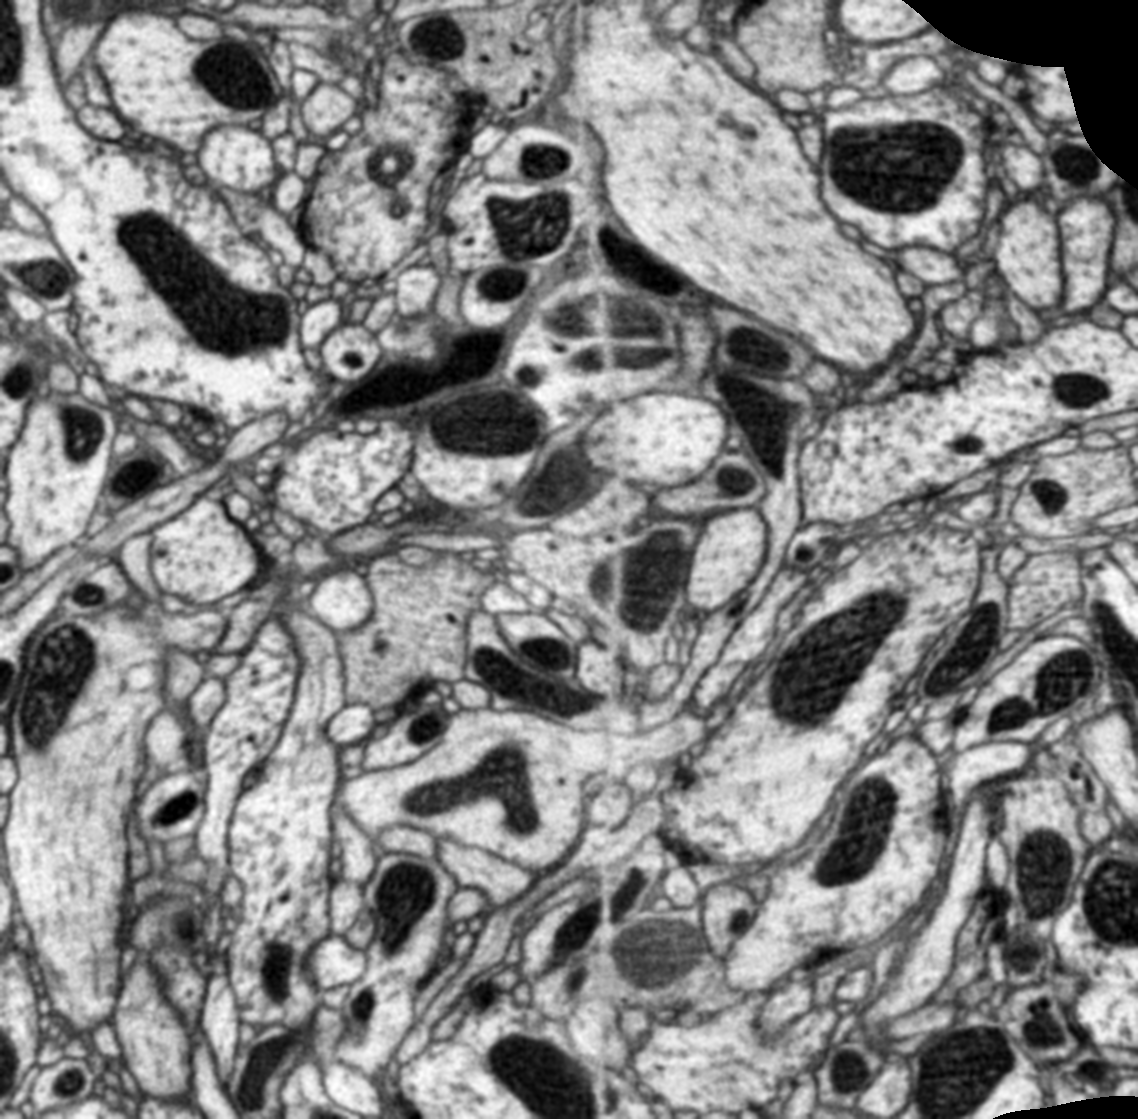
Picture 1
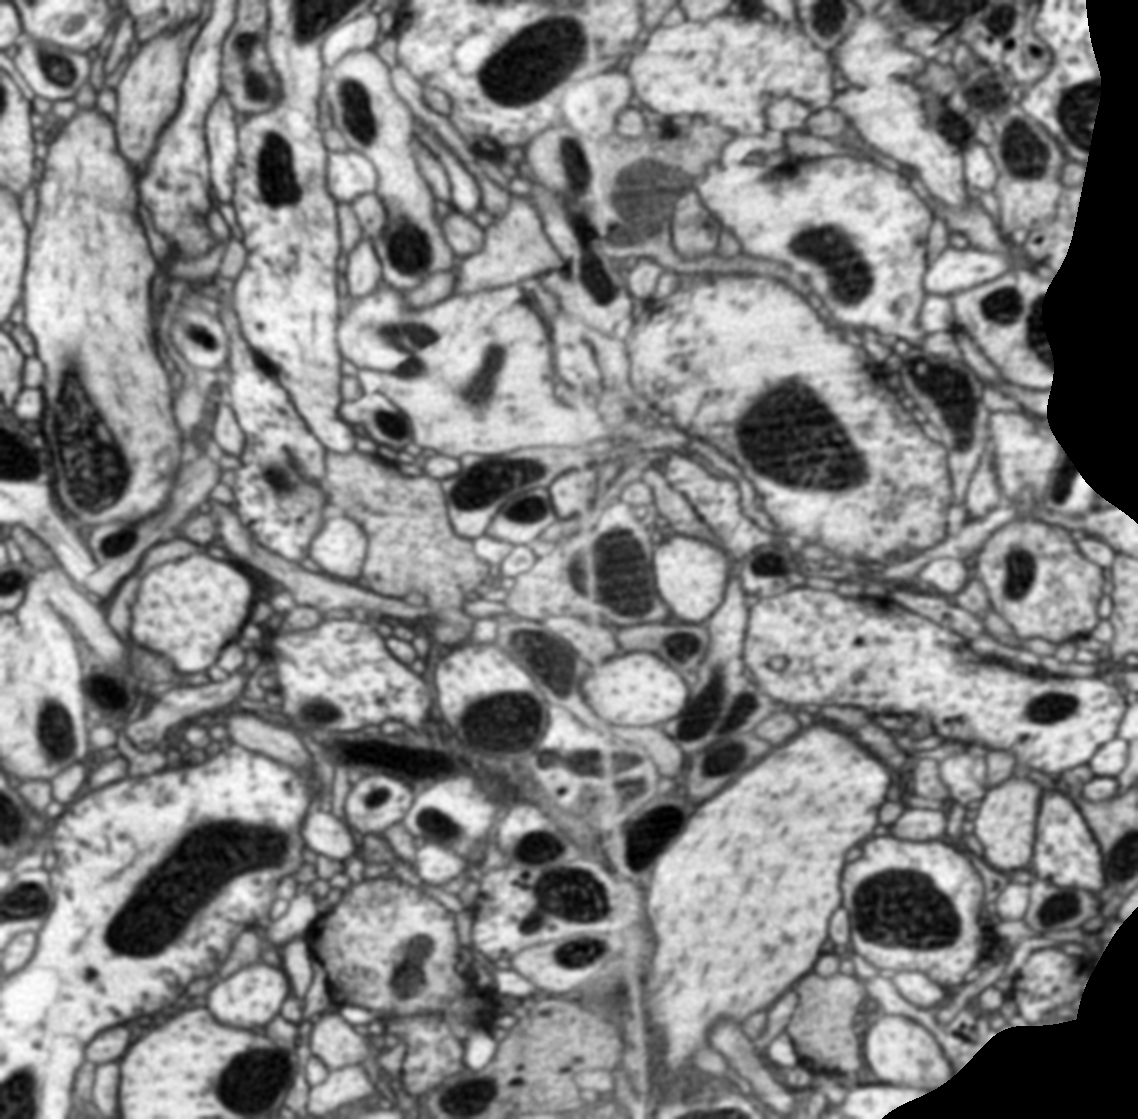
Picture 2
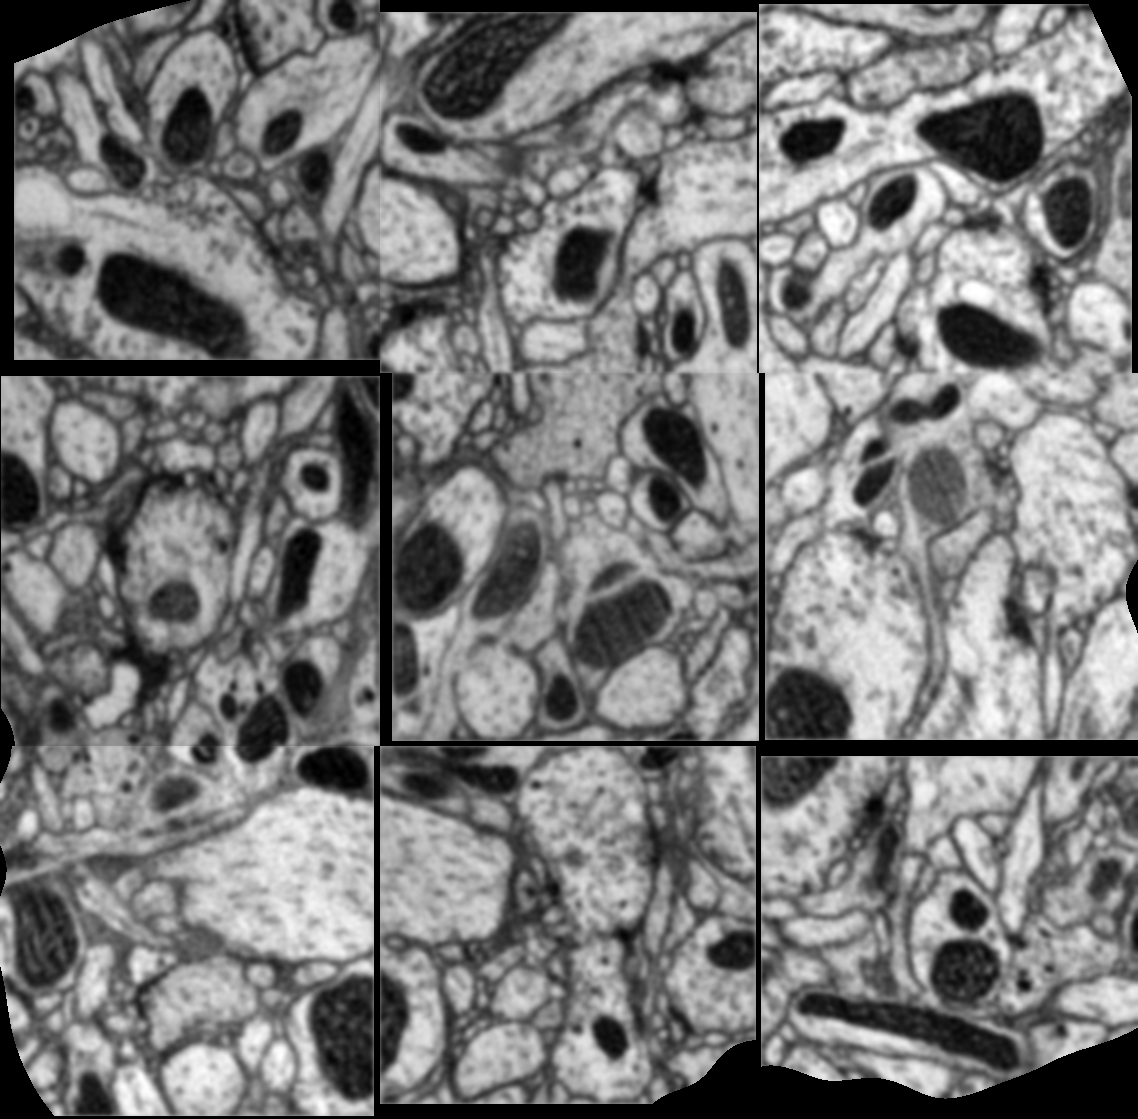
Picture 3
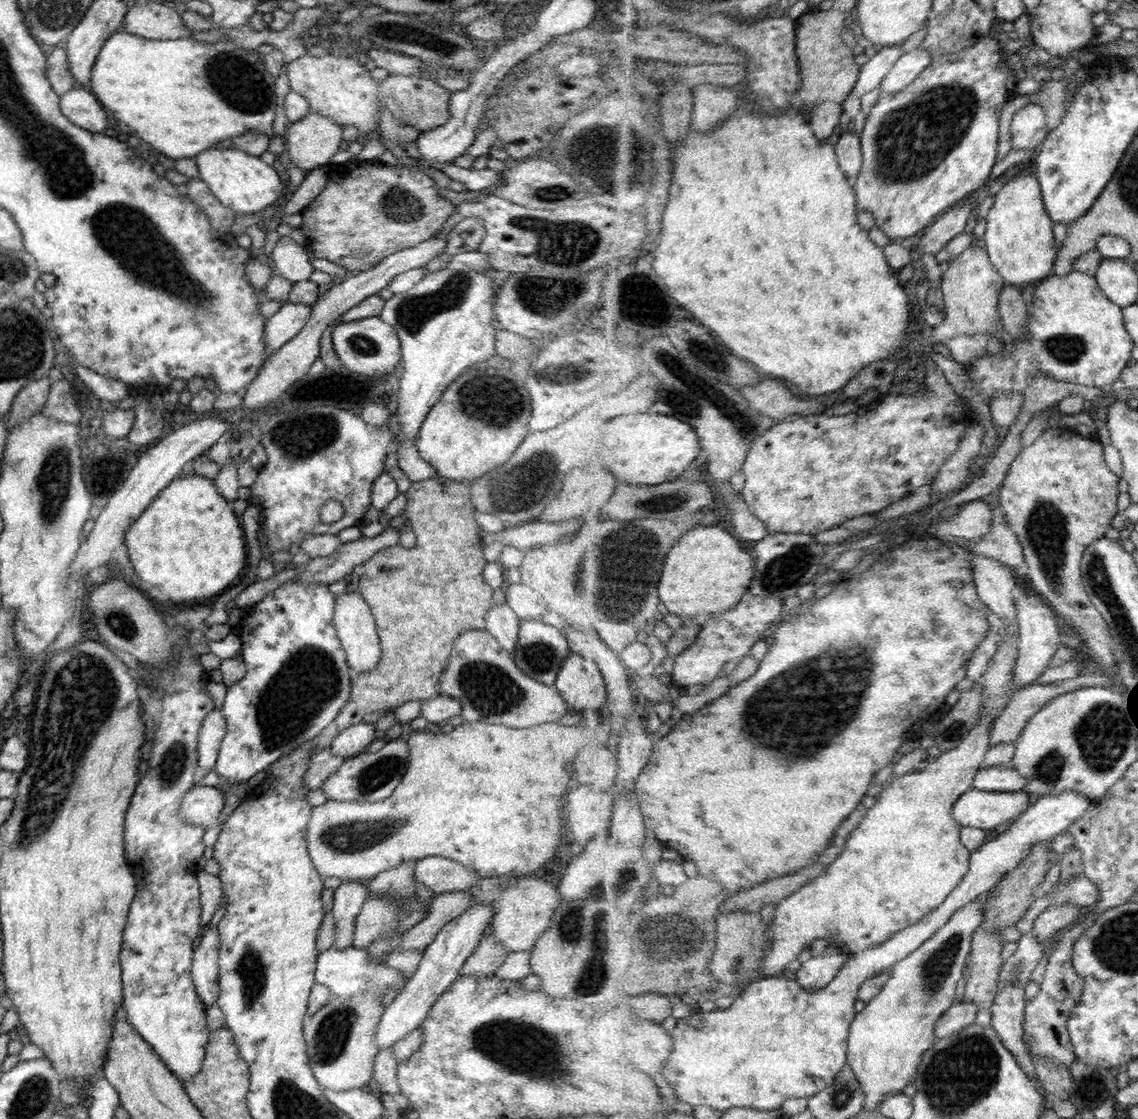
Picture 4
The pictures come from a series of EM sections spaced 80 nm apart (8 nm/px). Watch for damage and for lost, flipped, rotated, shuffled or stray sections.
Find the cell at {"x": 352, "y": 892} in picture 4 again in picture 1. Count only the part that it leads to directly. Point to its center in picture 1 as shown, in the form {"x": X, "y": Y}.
{"x": 357, "y": 861}

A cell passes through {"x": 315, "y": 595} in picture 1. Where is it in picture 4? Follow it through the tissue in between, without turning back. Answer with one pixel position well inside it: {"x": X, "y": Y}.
{"x": 356, "y": 630}

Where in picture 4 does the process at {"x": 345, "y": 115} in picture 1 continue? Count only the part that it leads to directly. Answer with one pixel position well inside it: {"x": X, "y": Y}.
{"x": 312, "y": 142}

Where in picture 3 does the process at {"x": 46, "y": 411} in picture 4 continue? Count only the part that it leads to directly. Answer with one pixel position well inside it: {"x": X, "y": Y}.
{"x": 239, "y": 165}

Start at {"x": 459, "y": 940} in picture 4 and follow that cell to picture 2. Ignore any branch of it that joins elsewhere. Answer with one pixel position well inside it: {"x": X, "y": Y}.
{"x": 465, "y": 193}

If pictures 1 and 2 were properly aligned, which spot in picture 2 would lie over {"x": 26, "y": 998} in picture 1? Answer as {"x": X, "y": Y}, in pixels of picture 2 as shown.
{"x": 28, "y": 165}

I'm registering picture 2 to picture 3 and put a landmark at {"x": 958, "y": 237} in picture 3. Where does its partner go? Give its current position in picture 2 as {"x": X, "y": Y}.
{"x": 409, "y": 50}

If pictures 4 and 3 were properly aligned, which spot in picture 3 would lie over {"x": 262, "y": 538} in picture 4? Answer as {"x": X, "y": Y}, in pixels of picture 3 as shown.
{"x": 436, "y": 297}

